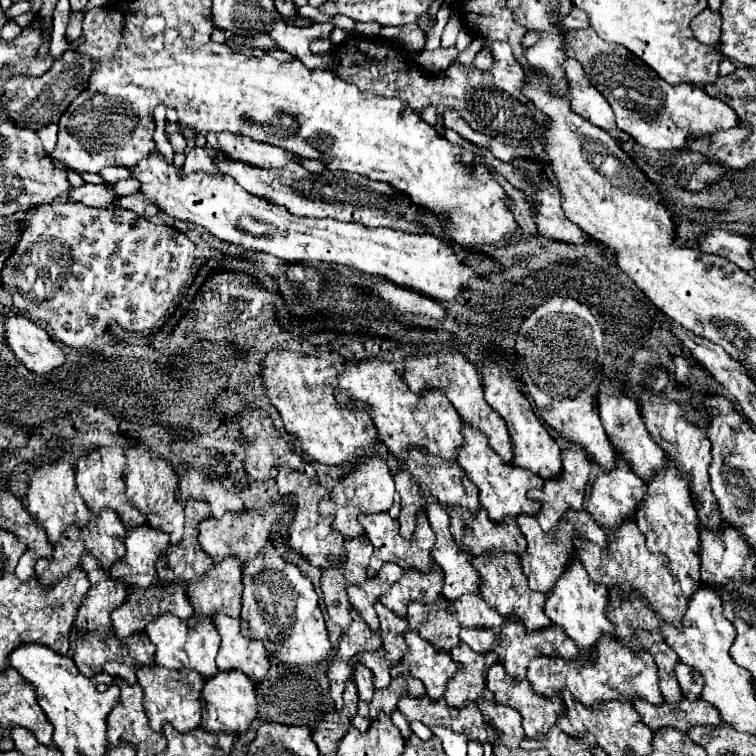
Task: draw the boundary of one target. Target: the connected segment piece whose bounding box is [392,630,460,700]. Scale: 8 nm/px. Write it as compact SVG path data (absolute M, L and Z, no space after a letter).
M416 632L406 634L408 652L402 658L402 664L392 670L392 676L396 674L410 674L424 682L426 694L432 700L440 700L446 692L446 682L460 670L460 664L454 662L448 654L438 656L438 652L422 640Z

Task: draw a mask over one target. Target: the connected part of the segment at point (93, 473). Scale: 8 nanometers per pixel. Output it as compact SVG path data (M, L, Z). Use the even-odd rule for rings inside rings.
M100 448L100 450L94 450L88 456L78 460L76 486L78 486L78 492L82 494L86 506L92 512L102 512L102 510L108 508L108 510L112 510L112 512L116 512L120 516L120 520L124 522L124 526L128 530L134 530L134 528L144 526L148 520L126 498L124 470L126 470L126 458L124 458L124 452L120 448Z

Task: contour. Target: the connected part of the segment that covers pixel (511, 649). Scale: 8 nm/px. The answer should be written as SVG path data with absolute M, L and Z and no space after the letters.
M506 620L504 628L470 628L460 632L460 640L464 644L468 644L472 650L486 654L486 652L496 652L500 658L500 664L504 666L506 674L512 676L514 680L524 680L526 678L526 670L528 670L528 662L540 656L560 656L564 660L576 660L578 658L578 648L576 644L572 644L572 640L568 640L564 636L564 632L560 632L560 628L556 628L556 624L552 624L552 628L544 628L544 632L536 632L536 634L524 634L524 626L516 620Z

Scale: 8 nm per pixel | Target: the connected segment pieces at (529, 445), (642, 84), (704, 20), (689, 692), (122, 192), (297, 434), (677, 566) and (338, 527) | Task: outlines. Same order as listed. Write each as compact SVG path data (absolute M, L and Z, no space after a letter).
M486 360L482 374L484 374L486 400L506 420L512 442L516 442L516 466L526 468L544 480L556 480L556 476L560 476L560 470L562 470L560 448L556 440L546 432L545 426L538 420L534 410L530 408L530 402L526 400L526 396L516 386L516 378L512 376L510 368L500 360Z
M590 28L566 30L564 50L582 64L588 80L604 94L616 114L618 128L644 148L684 148L684 142L690 134L708 136L714 130L732 128L738 124L736 112L722 100L708 96L694 84L668 84L638 56L628 52L624 46L602 42Z
M706 8L696 18L692 18L690 30L694 32L696 40L700 40L702 44L716 46L720 42L720 34L722 34L722 14Z
M678 664L676 666L676 678L678 678L678 684L684 692L684 696L688 700L700 700L700 692L702 692L702 676L698 672L694 672L692 668L684 666L684 664Z
M128 178L128 180L121 180L112 184L114 191L119 196L126 196L126 194L134 194L134 192L138 192L140 190L140 182L138 180L132 180L132 178Z
M270 352L270 354L266 354L262 364L264 364L262 382L268 388L268 398L278 408L280 416L284 416L284 426L286 426L288 434L298 442L302 454L310 462L320 462L326 466L344 466L346 462L358 460L360 448L368 450L368 454L370 454L380 446L378 428L374 426L368 412L364 412L362 408L356 408L356 406L352 406L352 410L350 410L348 406L344 406L336 400L338 388L334 384L338 384L338 372L334 370L334 366L328 360L320 360L314 356L302 356L296 352Z
M672 462L648 482L648 492L640 506L640 516L636 516L636 524L646 536L648 550L662 552L670 558L672 574L678 578L684 596L692 598L692 594L700 588L700 518L694 508L688 482L678 476Z
M372 456L362 460L354 472L350 472L348 476L342 478L340 482L342 486L342 494L344 494L344 502L340 502L334 508L334 522L332 522L332 530L340 532L346 540L364 536L364 528L358 522L360 514L372 514L372 512L388 512L388 508L392 506L392 498L394 498L394 480L392 474L386 466L386 462L380 456Z

